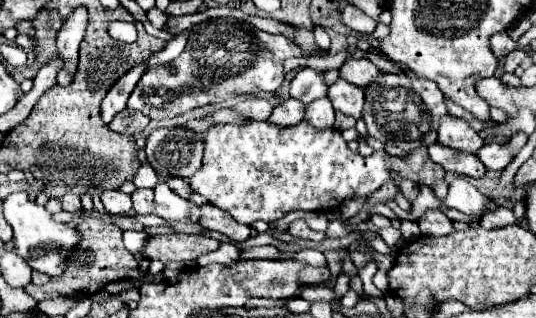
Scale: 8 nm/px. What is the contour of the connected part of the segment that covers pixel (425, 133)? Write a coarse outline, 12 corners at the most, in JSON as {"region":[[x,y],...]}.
{"region":[[380,75],[364,91],[368,135],[414,151],[446,115],[434,81]]}

